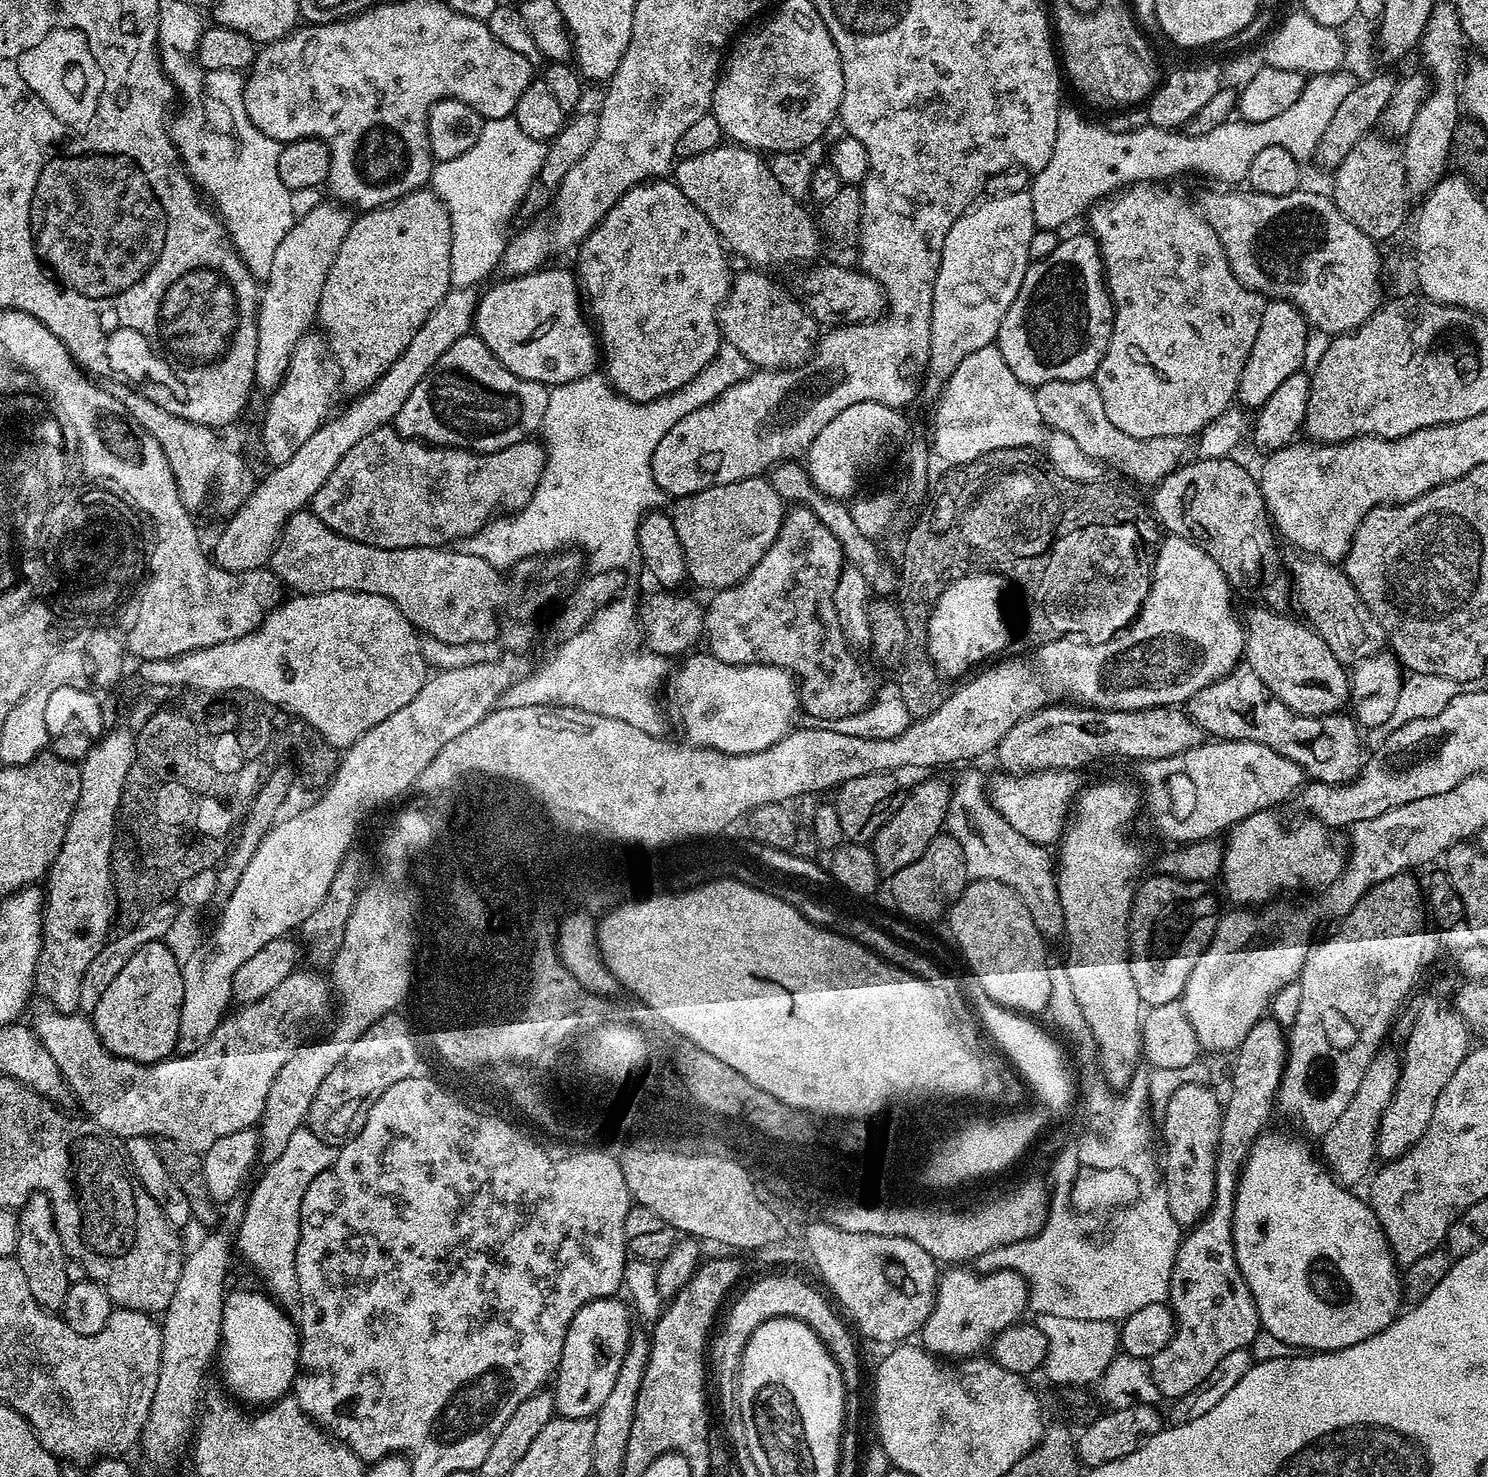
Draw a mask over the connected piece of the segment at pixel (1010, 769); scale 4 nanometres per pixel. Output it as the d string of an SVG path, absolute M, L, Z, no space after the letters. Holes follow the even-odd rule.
M1167 704L1121 712L1102 712L1087 706L1048 707L1041 706L1037 712L1022 718L994 749L994 757L1004 767L1001 769L1005 773L1080 770L1087 760L1095 756L1125 756L1135 762L1170 758L1196 748L1206 740L1206 733L1180 706ZM1056 752L1064 752L1064 756Z

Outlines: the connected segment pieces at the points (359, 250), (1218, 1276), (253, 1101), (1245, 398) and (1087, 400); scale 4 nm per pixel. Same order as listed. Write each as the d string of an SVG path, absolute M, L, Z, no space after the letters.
M427 187L420 188L417 192L406 194L400 200L396 200L392 204L386 204L382 208L372 208L368 212L360 212L353 219L342 246L338 246L338 254L334 258L334 266L330 266L330 274L326 274L326 286L322 286L322 298L320 299L320 311L318 313L318 324L324 327L324 332L328 335L328 344L326 340L327 351L330 353L330 356L330 351L332 351L332 356L336 359L337 366L340 367L340 372L338 371L339 379L342 381L343 387L345 384L352 391L352 394L366 392L376 383L376 379L399 358L402 350L406 350L406 346L410 346L410 338L414 338L414 334L418 334L422 322L426 322L428 315L436 311L436 307L442 302L442 298L453 287L453 282L450 278L451 241L450 214L435 192Z
M1273 1018L1258 1021L1234 1053L1236 1061L1232 1064L1232 1089L1228 1092L1228 1104L1226 1100L1220 1117L1220 1141L1216 1147L1214 1170L1214 1198L1208 1213L1180 1241L1180 1248L1174 1258L1172 1289L1168 1291L1167 1299L1176 1322L1176 1332L1170 1338L1166 1350L1158 1350L1158 1354L1150 1361L1153 1384L1160 1391L1161 1397L1169 1401L1190 1394L1190 1390L1202 1386L1202 1382L1210 1378L1210 1370L1214 1370L1214 1366L1218 1366L1218 1362L1222 1362L1226 1354L1230 1354L1233 1350L1248 1348L1254 1342L1255 1336L1262 1331L1256 1303L1242 1278L1242 1270L1234 1254L1232 1219L1236 1187L1240 1184L1240 1169L1244 1167L1244 1160L1252 1149L1253 1141L1265 1131L1264 1123L1267 1122L1268 1115L1274 1112L1276 1092L1280 1088L1287 1055L1285 1029Z
M293 970L288 977L282 982L278 982L278 986L270 994L266 994L262 998L258 998L252 1004L243 1005L239 1010L233 1011L227 1018L221 1020L218 1030L214 1030L211 1040L207 1040L197 1052L189 1056L179 1054L173 1055L166 1060L157 1060L154 1064L139 1064L133 1060L121 1060L118 1056L113 1056L108 1051L100 1035L96 1033L96 1028L92 1025L91 1019L84 1014L73 1014L70 1012L57 1012L51 1006L43 1006L36 1012L36 1017L30 1020L30 1027L35 1032L37 1038L42 1042L42 1046L46 1046L46 1050L50 1050L50 1058L54 1058L54 1062L58 1062L60 1072L64 1076L64 1081L68 1083L68 1087L72 1089L75 1099L80 1100L80 1104L85 1108L83 1111L87 1113L91 1120L98 1125L104 1132L117 1138L127 1138L130 1136L146 1136L149 1138L163 1138L165 1140L173 1140L178 1142L183 1148L190 1148L194 1152L203 1154L207 1148L214 1146L214 1142L218 1142L218 1138L226 1138L226 1134L234 1134L234 1130L246 1130L247 1128L256 1128L260 1122L260 1115L264 1113L266 1106L266 1096L270 1094L270 1088L274 1086L274 1078L278 1078L278 1072L282 1070L282 1066L286 1066L286 1062L290 1062L290 1058L294 1054L294 1050L300 1047L305 1039L304 1028L311 1026L315 1020L320 1020L328 1012L328 992L330 993L330 984L327 979L324 980L316 972L300 972L301 970Z
M1268 300L1262 310L1262 326L1258 326L1258 338L1254 338L1254 346L1250 350L1250 358L1246 358L1246 366L1242 370L1242 378L1238 382L1236 400L1244 403L1245 409L1259 410L1290 378L1290 374L1301 371L1305 367L1304 355L1308 352L1308 332L1310 325L1303 314L1285 300Z
M1095 379L1075 380L1074 382L1046 382L1035 389L1038 410L1042 414L1045 425L1049 429L1070 434L1074 442L1078 442L1078 450L1090 458L1100 461L1101 465L1117 468L1124 476L1137 480L1140 484L1155 486L1160 480L1180 467L1184 456L1183 436L1167 436L1166 438L1130 438L1130 434L1122 434L1110 418L1106 418L1106 410L1102 406L1102 394L1098 390Z

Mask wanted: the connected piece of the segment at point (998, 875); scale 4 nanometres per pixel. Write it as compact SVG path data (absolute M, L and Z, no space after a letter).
M976 766L967 767L970 769L964 771L957 784L953 785L952 801L944 819L945 833L954 837L962 847L963 864L971 881L990 880L1002 882L1003 885L1010 887L1022 899L1026 910L1030 911L1030 918L1033 919L1034 928L1038 930L1041 939L1061 939L1064 936L1065 916L1062 914L1060 895L1057 894L1053 855L1051 858L1045 847L1034 844L1018 834L1000 814L993 810L991 801L986 797L986 776L984 780L983 774L972 767Z

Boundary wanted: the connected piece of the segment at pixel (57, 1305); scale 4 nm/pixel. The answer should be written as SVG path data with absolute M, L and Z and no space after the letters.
M40 1192L31 1193L25 1200L28 1201L25 1204L23 1201L19 1205L18 1215L16 1216L16 1251L14 1258L20 1263L22 1274L26 1274L26 1282L30 1286L30 1294L34 1294L34 1302L38 1302L38 1306L42 1306L48 1311L58 1312L63 1309L66 1294L68 1293L68 1254L58 1238L51 1202Z

